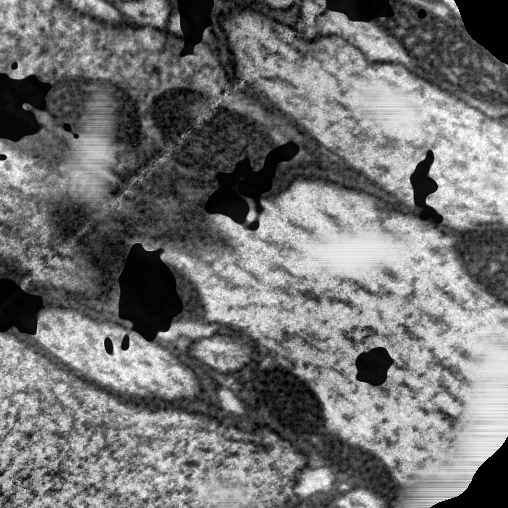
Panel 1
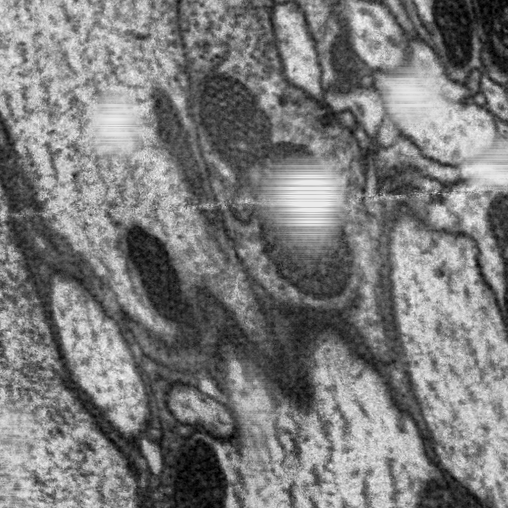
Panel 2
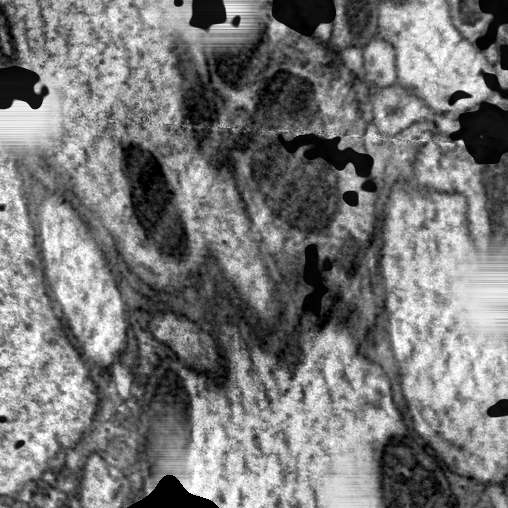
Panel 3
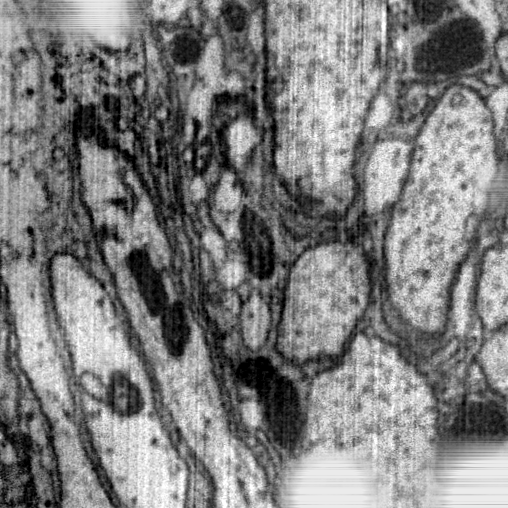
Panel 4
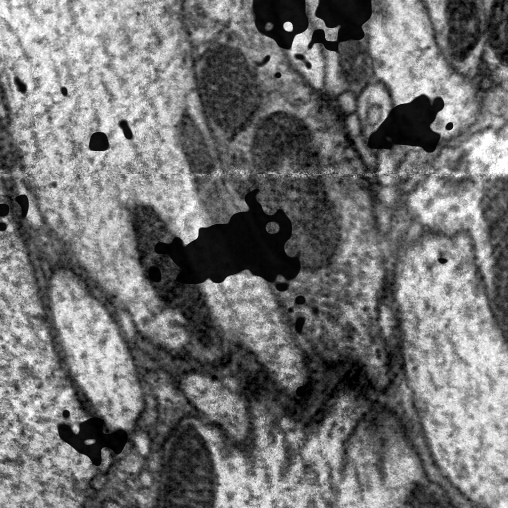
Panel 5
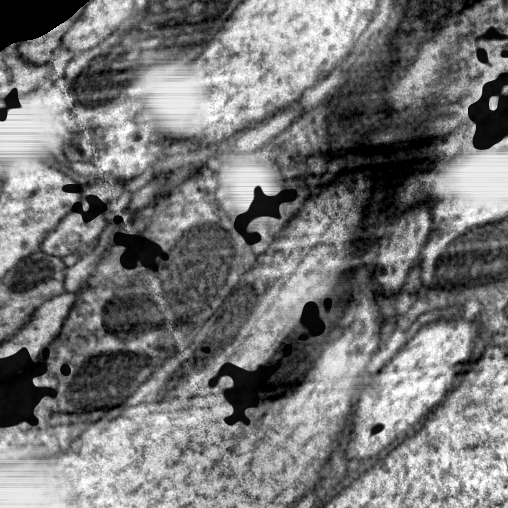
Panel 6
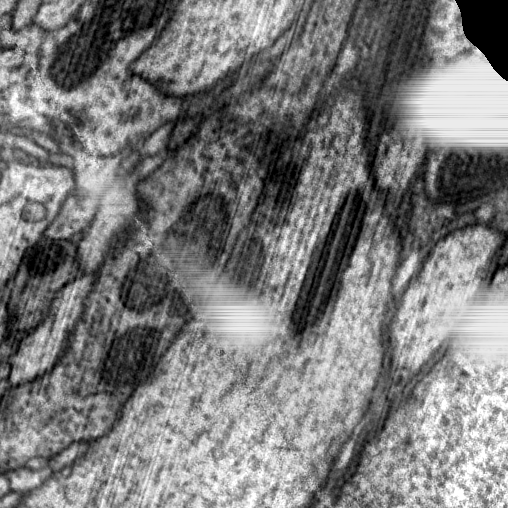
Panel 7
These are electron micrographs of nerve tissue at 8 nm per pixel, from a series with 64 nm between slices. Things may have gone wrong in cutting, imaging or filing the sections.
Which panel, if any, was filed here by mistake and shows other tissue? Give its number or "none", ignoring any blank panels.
4

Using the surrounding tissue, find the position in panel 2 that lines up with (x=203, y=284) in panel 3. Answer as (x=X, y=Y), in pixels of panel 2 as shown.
(x=225, y=361)

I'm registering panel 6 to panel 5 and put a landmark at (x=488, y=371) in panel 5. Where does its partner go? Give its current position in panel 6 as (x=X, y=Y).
(x=255, y=30)

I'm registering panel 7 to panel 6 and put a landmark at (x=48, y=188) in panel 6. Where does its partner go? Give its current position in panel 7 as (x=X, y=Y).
(x=40, y=178)

